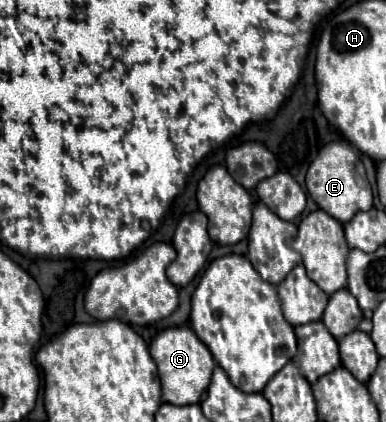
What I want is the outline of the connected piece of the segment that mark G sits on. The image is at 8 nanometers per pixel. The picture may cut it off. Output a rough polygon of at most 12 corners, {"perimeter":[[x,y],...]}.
{"perimeter":[[189,326],[149,350],[169,404],[197,404],[215,360]]}

